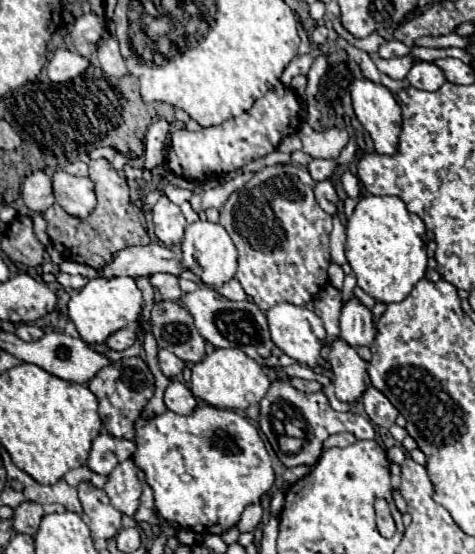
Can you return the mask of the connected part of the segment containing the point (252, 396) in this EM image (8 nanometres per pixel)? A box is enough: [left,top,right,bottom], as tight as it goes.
[190,349,270,411]

